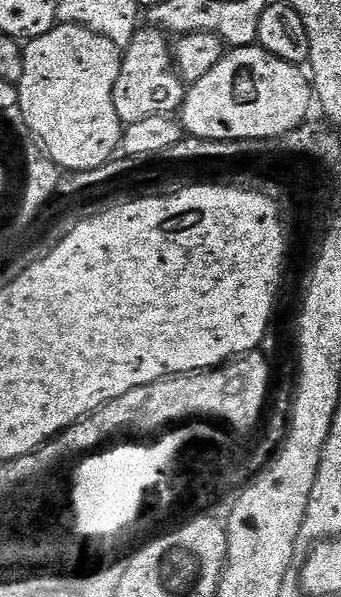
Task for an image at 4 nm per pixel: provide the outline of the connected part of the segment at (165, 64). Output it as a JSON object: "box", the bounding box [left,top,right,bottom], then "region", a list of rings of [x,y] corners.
{"box":[113,30,185,125],"region":[[[139,30],[127,48],[122,49],[123,61],[121,62],[121,74],[117,74],[117,82],[113,86],[113,106],[117,106],[117,118],[123,121],[124,125],[133,122],[141,122],[141,118],[153,114],[175,114],[182,109],[185,85],[183,80],[175,71],[173,63],[173,48],[168,37],[159,30]]]}

